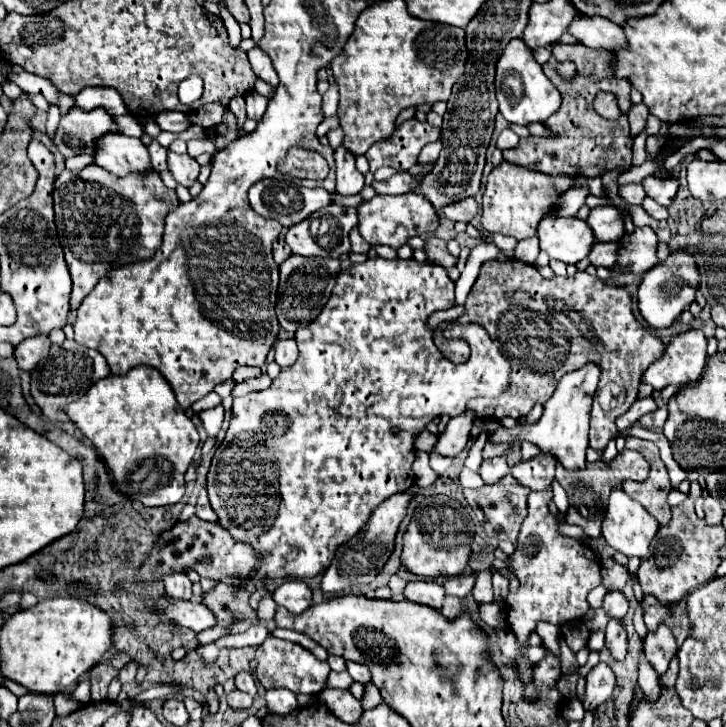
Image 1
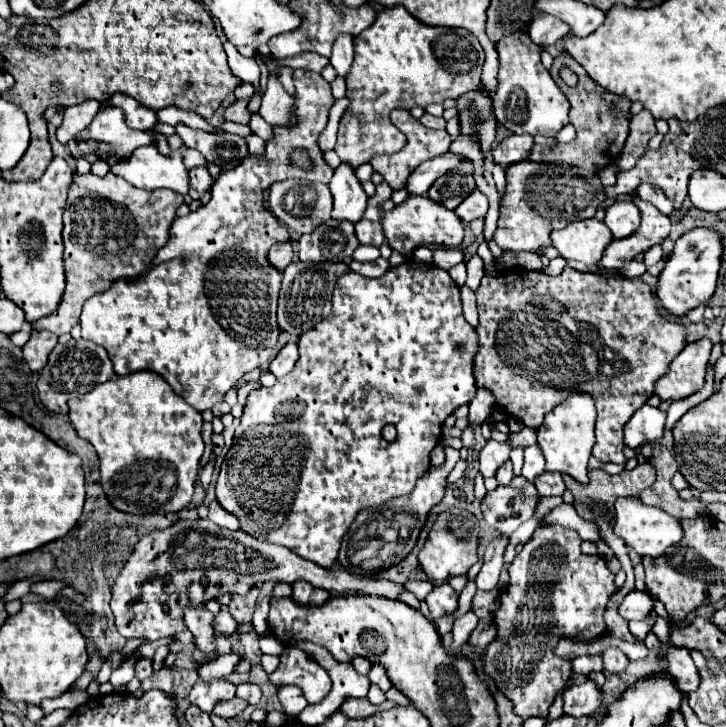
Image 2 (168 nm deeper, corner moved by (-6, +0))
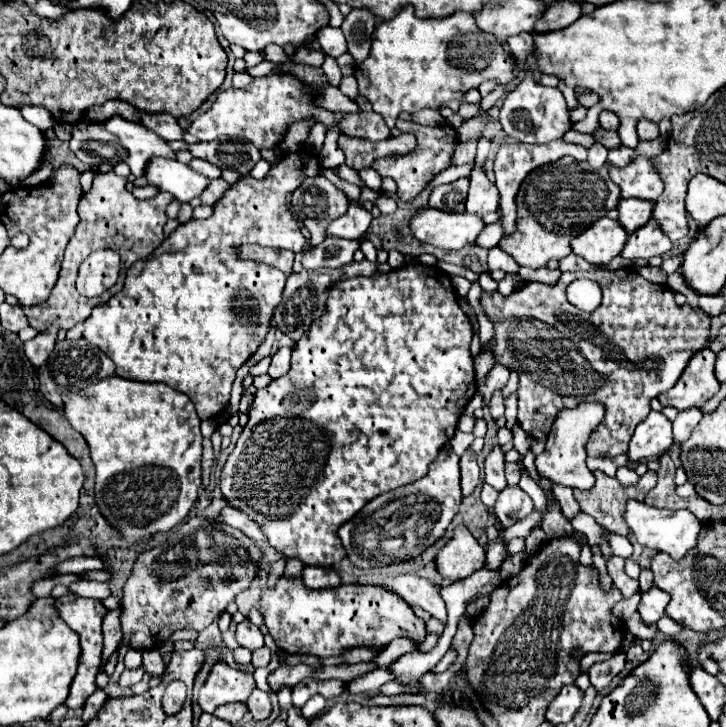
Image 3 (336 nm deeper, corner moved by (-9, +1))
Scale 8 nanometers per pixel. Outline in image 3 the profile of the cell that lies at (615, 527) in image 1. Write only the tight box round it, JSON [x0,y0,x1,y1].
[624,500,702,560]

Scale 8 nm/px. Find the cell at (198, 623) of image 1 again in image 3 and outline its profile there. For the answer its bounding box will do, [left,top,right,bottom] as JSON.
[236,620,264,650]

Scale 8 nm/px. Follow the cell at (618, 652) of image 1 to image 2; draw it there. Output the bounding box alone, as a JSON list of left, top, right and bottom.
[603,647,629,673]

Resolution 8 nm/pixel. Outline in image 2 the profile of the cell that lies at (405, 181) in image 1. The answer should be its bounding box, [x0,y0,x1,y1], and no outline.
[405,155,461,195]

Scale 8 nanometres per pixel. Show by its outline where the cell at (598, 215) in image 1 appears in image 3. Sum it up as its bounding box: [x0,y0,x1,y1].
[618,198,652,234]

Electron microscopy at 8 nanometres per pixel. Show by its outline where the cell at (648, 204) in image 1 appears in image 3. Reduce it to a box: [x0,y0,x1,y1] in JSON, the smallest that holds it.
[620,220,672,260]

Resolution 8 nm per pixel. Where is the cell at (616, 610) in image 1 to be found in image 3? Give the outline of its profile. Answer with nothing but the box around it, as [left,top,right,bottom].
[638,586,670,624]

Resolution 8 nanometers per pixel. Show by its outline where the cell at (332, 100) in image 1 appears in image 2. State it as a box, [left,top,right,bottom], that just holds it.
[331,35,353,77]

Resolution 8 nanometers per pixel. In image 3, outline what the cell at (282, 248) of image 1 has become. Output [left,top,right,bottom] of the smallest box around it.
[238,244,294,276]

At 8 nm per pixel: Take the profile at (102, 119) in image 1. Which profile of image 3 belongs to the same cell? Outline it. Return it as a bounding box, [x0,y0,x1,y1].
[82,116,176,178]

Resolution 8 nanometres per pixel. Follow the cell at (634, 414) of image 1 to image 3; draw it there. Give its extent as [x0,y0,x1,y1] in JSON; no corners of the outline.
[628,412,672,462]

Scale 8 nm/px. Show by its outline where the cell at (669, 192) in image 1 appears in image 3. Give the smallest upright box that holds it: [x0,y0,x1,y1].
[610,156,664,202]

